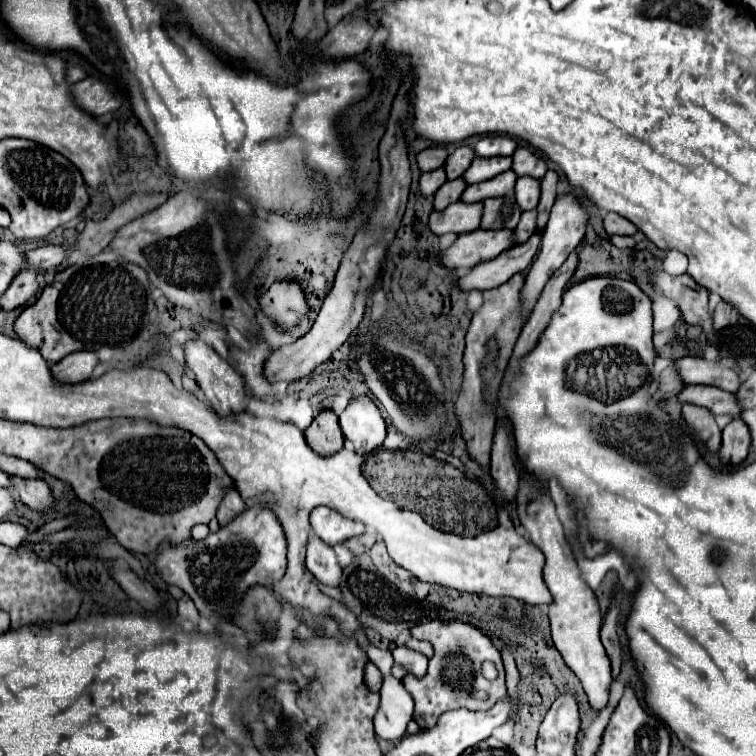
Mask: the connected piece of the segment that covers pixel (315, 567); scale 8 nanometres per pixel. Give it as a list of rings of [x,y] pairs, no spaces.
[[[310,534],[308,540],[306,568],[326,586],[338,586],[342,576],[342,568],[336,562],[334,550],[326,542],[320,542],[320,538],[316,538],[314,534]]]

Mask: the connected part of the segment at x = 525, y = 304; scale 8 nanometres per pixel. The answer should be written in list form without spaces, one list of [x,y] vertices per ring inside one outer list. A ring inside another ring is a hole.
[[[562,196],[556,200],[556,204],[552,206],[552,212],[550,212],[550,220],[542,232],[542,244],[540,244],[540,252],[538,256],[534,258],[532,266],[528,268],[528,274],[526,274],[526,282],[522,286],[522,292],[520,292],[520,300],[522,300],[522,308],[524,312],[532,312],[534,304],[538,302],[540,298],[540,292],[544,290],[546,282],[552,278],[552,274],[556,272],[556,268],[560,268],[568,254],[582,242],[584,238],[584,230],[586,230],[586,220],[588,220],[588,214],[586,210],[578,204],[578,200],[574,196]]]

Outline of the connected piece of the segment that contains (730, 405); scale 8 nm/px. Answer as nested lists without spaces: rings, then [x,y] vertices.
[[[684,386],[684,390],[678,394],[678,400],[680,404],[702,406],[710,410],[714,416],[720,416],[720,414],[738,416],[740,414],[734,394],[714,388],[714,386]]]

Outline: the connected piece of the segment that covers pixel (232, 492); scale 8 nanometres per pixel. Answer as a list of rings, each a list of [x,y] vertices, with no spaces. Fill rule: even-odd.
[[[230,486],[230,488],[224,492],[224,498],[222,498],[222,502],[220,502],[220,506],[218,506],[218,512],[216,512],[216,518],[218,518],[220,526],[228,524],[228,522],[230,522],[236,514],[240,514],[244,508],[246,508],[246,504],[242,502],[240,494],[236,492],[236,488]]]

